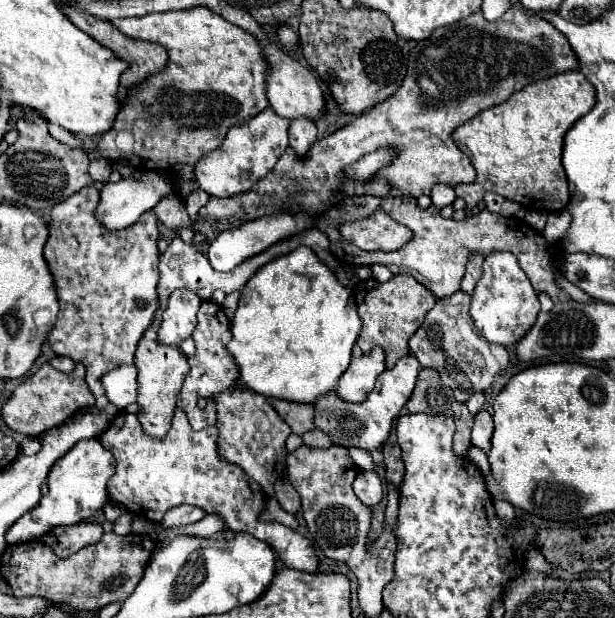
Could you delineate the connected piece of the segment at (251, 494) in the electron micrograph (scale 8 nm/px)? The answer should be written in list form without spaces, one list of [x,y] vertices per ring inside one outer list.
[[[178,407],[174,413],[170,431],[166,433],[166,437],[158,439],[158,437],[150,437],[142,431],[138,415],[134,415],[134,413],[126,415],[126,413],[128,411],[122,411],[120,415],[116,415],[116,419],[112,419],[112,425],[100,435],[100,443],[108,451],[112,451],[112,455],[116,459],[116,473],[108,481],[108,497],[112,503],[118,503],[124,509],[128,509],[130,513],[134,513],[136,517],[148,519],[152,523],[160,523],[164,513],[172,507],[178,507],[184,503],[194,505],[194,507],[204,509],[208,515],[218,515],[226,523],[226,529],[230,529],[234,533],[248,533],[248,535],[254,535],[256,539],[266,541],[278,553],[278,557],[284,561],[286,567],[306,571],[306,573],[318,571],[318,557],[308,539],[304,539],[302,535],[298,535],[296,531],[292,531],[290,527],[284,527],[280,523],[260,521],[260,515],[266,507],[266,495],[264,495],[262,487],[256,481],[252,481],[240,467],[234,467],[232,463],[228,463],[224,459],[218,459],[218,429],[216,426],[194,431],[188,423],[188,417]]]

